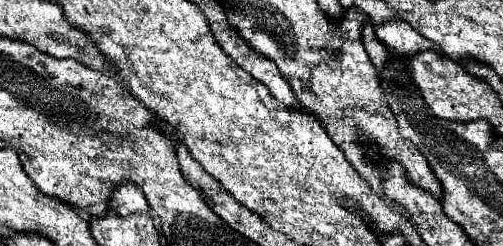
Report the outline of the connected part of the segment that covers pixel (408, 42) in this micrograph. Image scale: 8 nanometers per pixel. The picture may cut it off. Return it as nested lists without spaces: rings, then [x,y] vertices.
[[[387,21],[383,25],[375,25],[375,35],[395,55],[413,55],[423,49],[437,49],[435,43],[423,39],[423,35],[411,29],[405,21]]]

